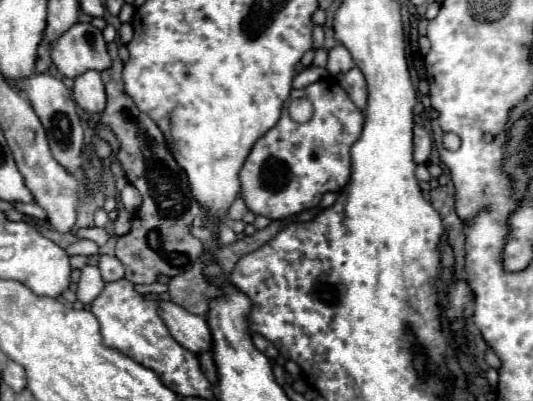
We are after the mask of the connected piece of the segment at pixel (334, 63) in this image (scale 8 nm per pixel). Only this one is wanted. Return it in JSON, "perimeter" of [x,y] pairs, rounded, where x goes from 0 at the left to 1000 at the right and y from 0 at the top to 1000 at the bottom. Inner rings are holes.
{"perimeter":[[[632,110],[629,120],[617,125],[617,155],[610,165],[610,175],[617,180],[617,190],[632,190],[632,185],[644,185],[644,180],[655,180],[662,170],[662,145],[659,135],[651,130],[651,120],[644,120],[640,110]]]}

